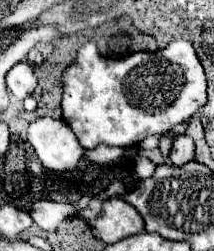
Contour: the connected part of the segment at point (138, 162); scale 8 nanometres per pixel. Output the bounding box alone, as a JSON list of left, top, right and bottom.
[135,157,155,179]

